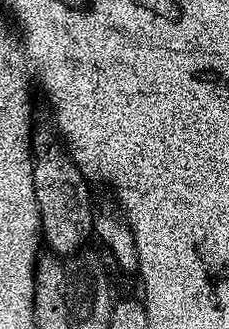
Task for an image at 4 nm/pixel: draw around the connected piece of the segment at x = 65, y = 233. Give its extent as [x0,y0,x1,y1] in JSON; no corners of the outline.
[34,142,96,256]

